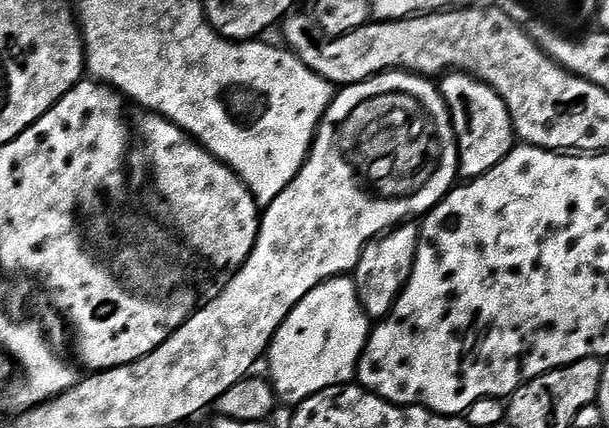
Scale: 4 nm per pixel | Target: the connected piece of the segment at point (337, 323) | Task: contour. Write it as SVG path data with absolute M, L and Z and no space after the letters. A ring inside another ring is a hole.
M350 275L321 282L281 322L265 353L266 375L280 405L298 406L321 390L350 384L359 371L359 359L371 337L372 321L357 298L357 286Z

